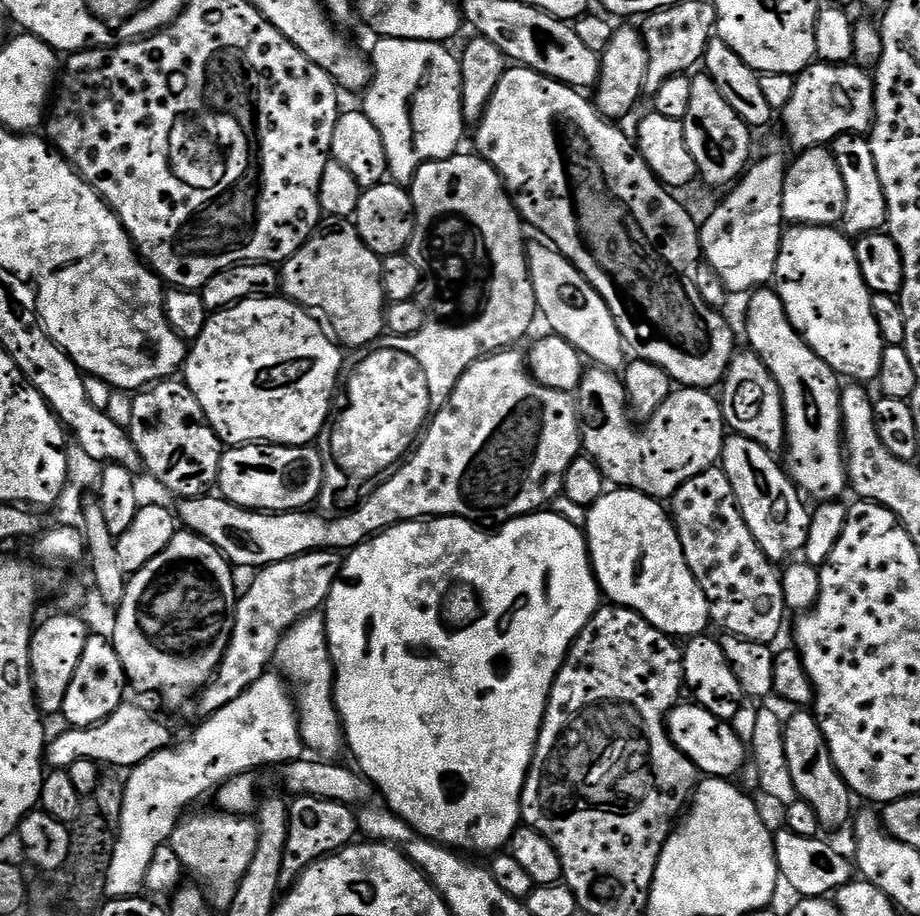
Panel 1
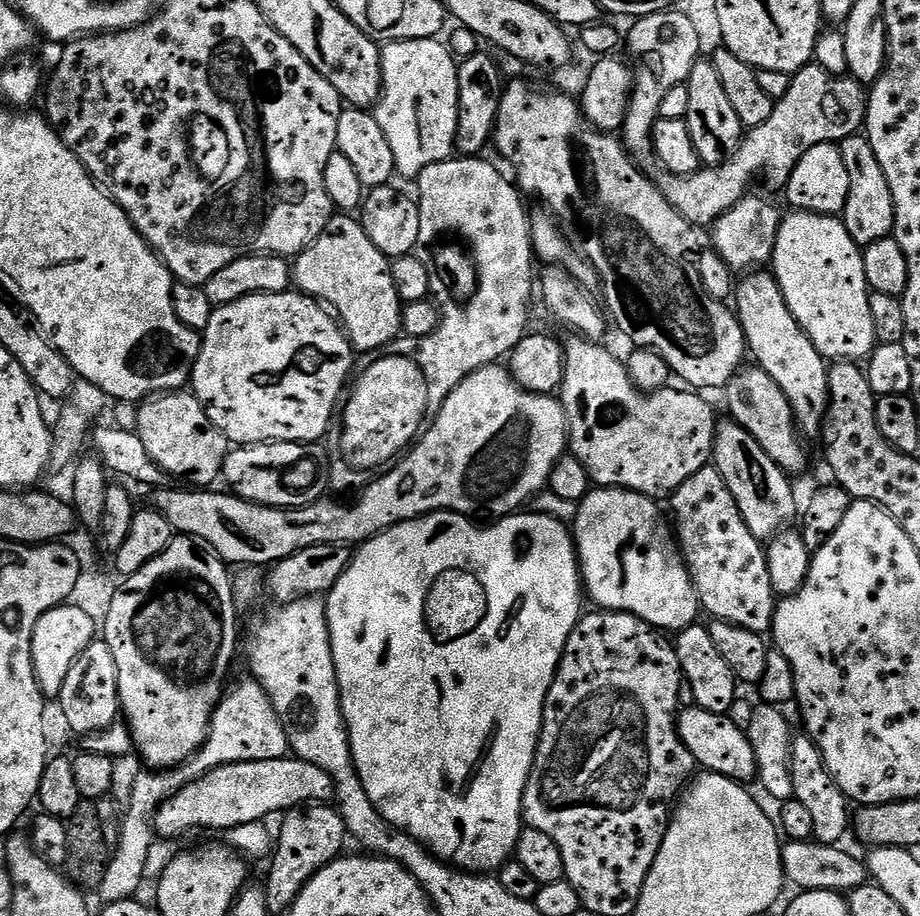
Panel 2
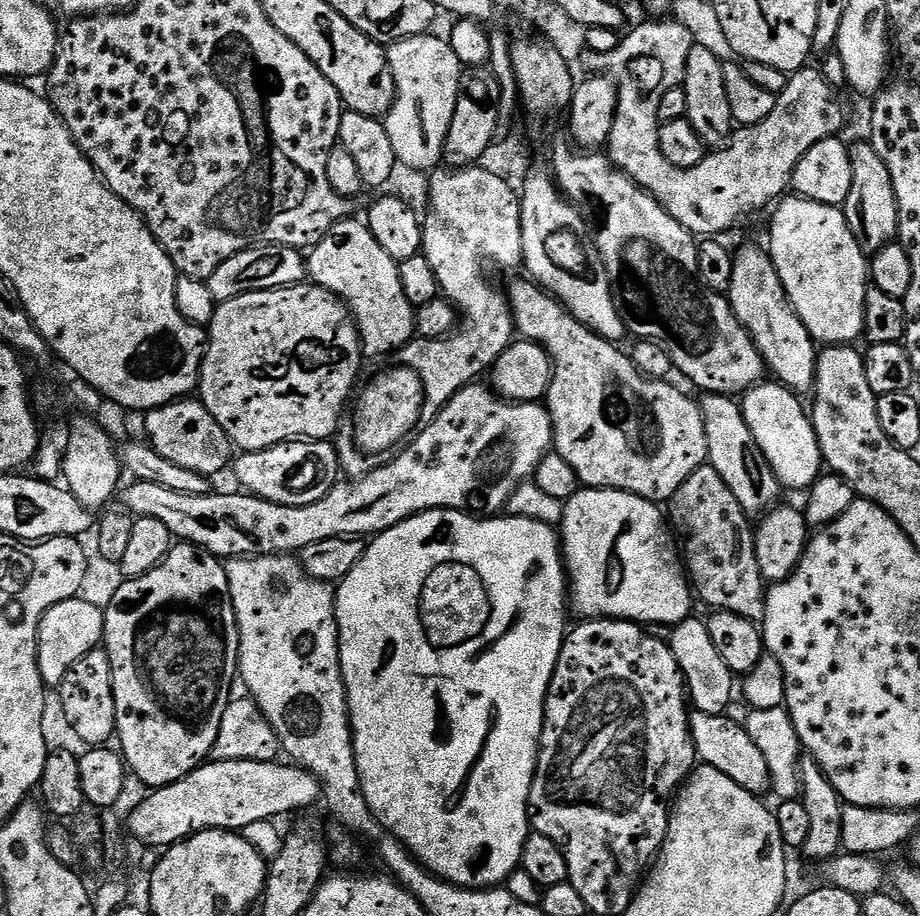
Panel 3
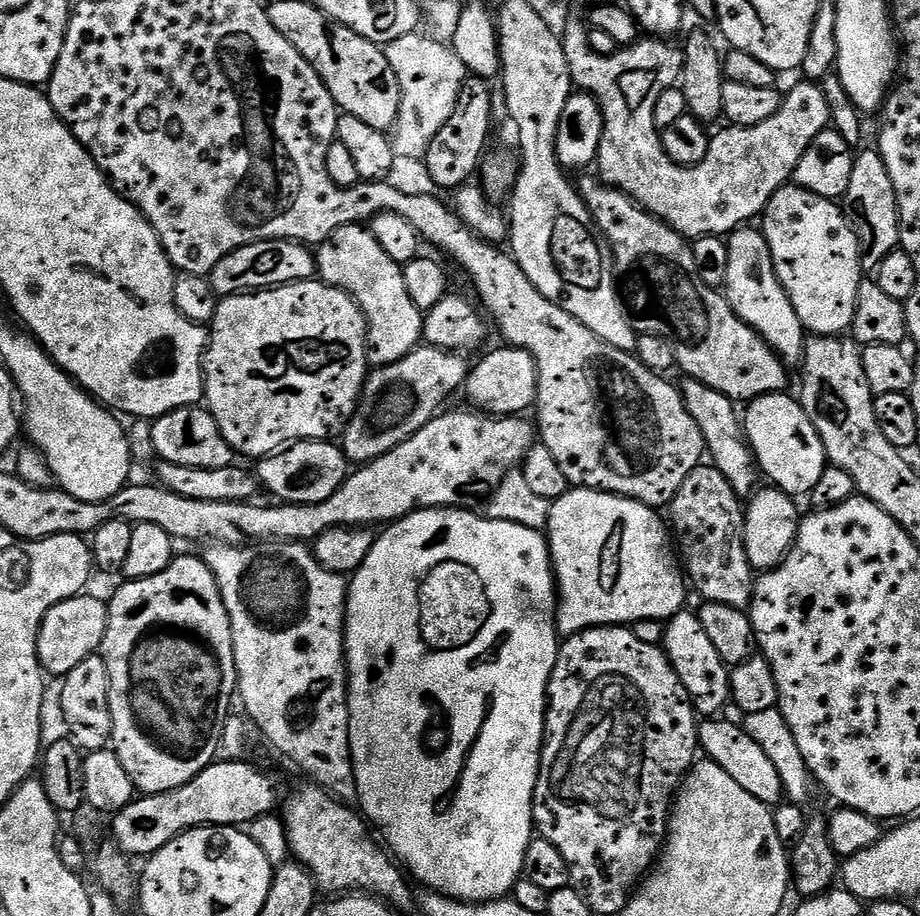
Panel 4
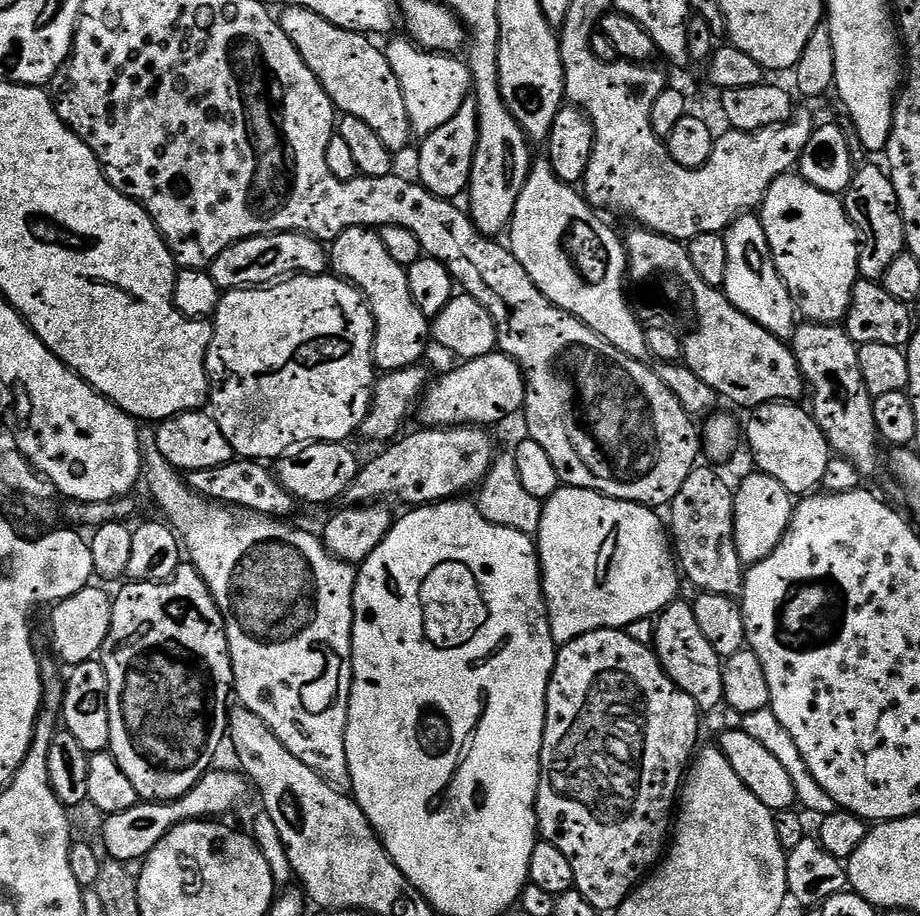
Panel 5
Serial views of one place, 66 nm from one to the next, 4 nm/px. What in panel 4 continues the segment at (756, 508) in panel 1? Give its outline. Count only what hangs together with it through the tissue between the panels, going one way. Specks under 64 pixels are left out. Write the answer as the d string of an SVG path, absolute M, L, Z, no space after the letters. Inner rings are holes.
M691 378L685 379L683 382L685 384L679 385L680 394L684 398L686 410L690 410L694 422L698 422L698 430L702 430L702 438L711 463L730 482L730 486L736 491L737 496L751 497L761 483L759 480L762 480L762 473L757 465L756 457L752 454L752 448L745 439L737 405L726 394L722 394L702 382Z

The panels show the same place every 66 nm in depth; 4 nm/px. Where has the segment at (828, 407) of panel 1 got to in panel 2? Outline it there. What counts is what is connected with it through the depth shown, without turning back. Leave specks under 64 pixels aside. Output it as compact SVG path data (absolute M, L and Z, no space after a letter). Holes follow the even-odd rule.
M756 270L743 278L745 280L741 284L739 281L734 288L734 311L744 331L744 343L747 351L750 353L751 359L752 356L756 359L753 361L758 367L766 374L770 374L770 378L774 378L774 382L778 382L782 394L786 394L792 407L792 417L796 419L797 429L805 437L819 437L824 426L824 416L828 412L829 365L814 346L814 342L810 342L810 338L802 330L802 326L798 326L794 314L790 314L790 306L786 306L786 298L778 286L775 275L768 270Z

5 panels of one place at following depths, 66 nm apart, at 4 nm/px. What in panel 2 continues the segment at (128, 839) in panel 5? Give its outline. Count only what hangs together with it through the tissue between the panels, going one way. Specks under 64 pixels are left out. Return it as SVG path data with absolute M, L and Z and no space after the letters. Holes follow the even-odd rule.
M285 758L227 764L182 786L182 790L156 809L154 832L157 837L171 841L195 828L213 828L223 833L250 822L267 821L267 816L275 812L283 814L300 804L331 801L333 796L334 785L330 774L326 774L322 766L314 766L314 762Z

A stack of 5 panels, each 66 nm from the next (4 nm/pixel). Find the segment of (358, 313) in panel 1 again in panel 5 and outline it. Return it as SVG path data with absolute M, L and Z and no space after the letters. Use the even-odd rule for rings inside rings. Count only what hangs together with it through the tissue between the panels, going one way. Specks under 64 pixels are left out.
M351 228L330 244L330 268L335 275L361 289L372 307L376 323L376 341L372 359L381 373L397 372L421 363L430 345L430 320L414 306L410 298L410 282L405 265L394 262L386 246L382 246L379 231L371 228Z

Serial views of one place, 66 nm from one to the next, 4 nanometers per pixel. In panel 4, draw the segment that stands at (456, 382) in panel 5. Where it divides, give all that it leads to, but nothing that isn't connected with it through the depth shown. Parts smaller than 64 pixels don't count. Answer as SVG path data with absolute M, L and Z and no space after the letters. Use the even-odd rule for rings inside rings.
M503 346L496 348L489 356L484 356L475 365L471 365L466 377L468 396L477 409L489 416L520 416L536 402L538 390L538 370L536 360L526 350Z

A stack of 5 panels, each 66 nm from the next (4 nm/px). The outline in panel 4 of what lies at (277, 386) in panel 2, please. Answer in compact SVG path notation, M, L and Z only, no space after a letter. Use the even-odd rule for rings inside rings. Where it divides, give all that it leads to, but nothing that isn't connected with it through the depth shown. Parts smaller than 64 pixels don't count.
M313 278L311 280L303 280L297 284L281 284L277 287L267 290L249 290L243 294L237 294L235 296L225 296L216 305L216 313L212 319L210 325L210 339L208 342L208 351L204 353L204 400L206 401L206 407L209 412L212 413L212 417L218 422L218 430L222 430L222 434L226 438L226 442L232 447L233 453L239 454L240 452L244 456L256 456L255 458L263 458L270 456L274 452L281 451L285 446L291 445L293 442L299 442L302 440L328 440L329 438L341 431L347 425L348 421L352 419L352 415L356 412L356 406L360 402L360 393L364 391L364 381L368 379L370 371L370 365L368 362L368 323L364 317L364 312L361 310L360 305L348 296L340 288L331 288L329 284L324 283L319 278Z

